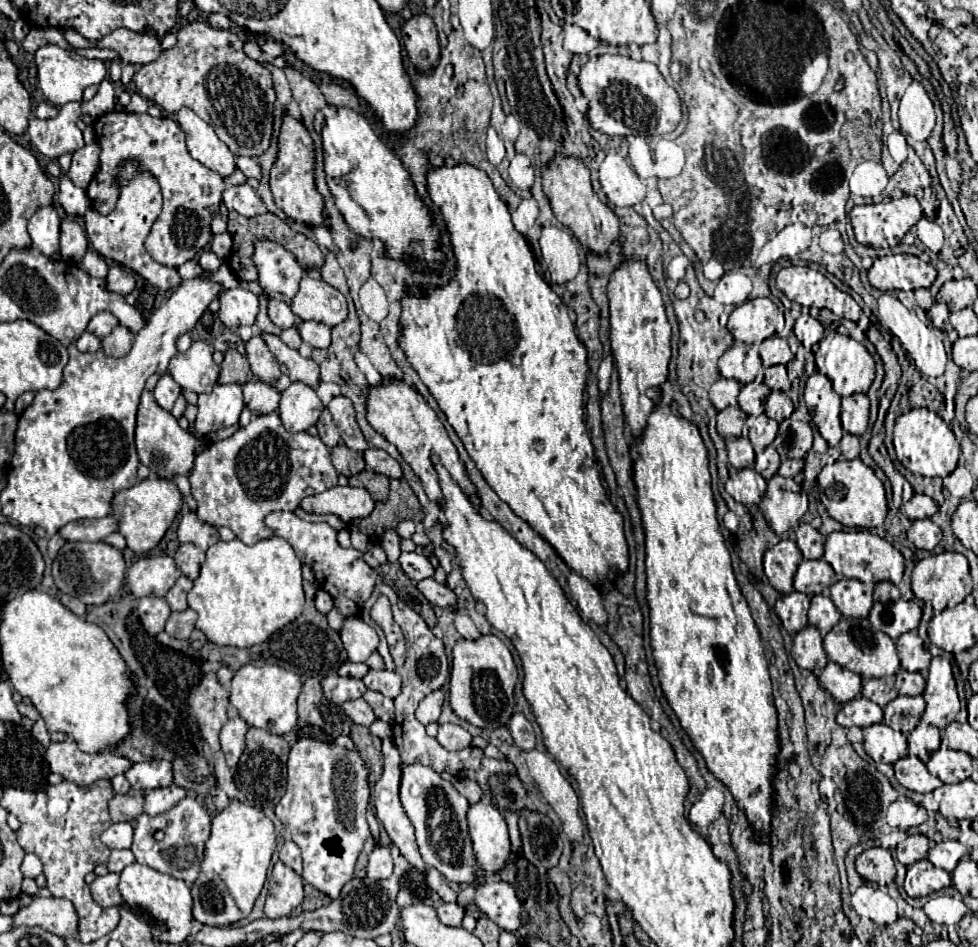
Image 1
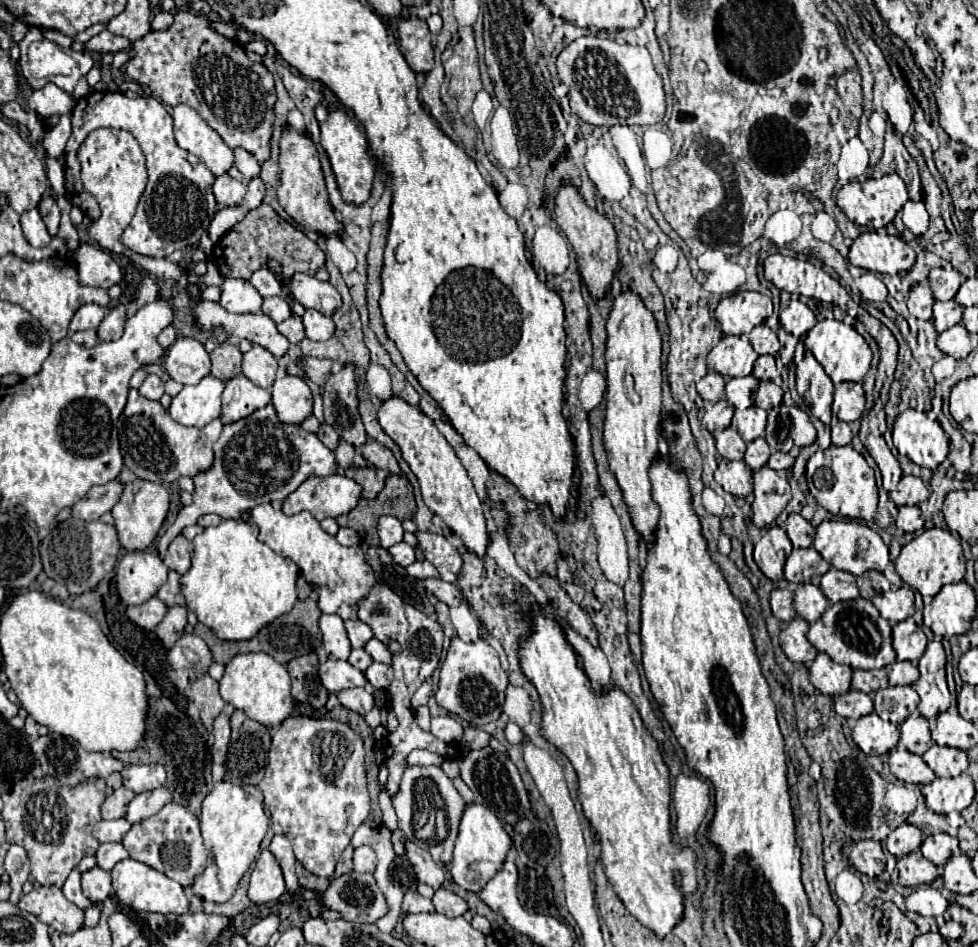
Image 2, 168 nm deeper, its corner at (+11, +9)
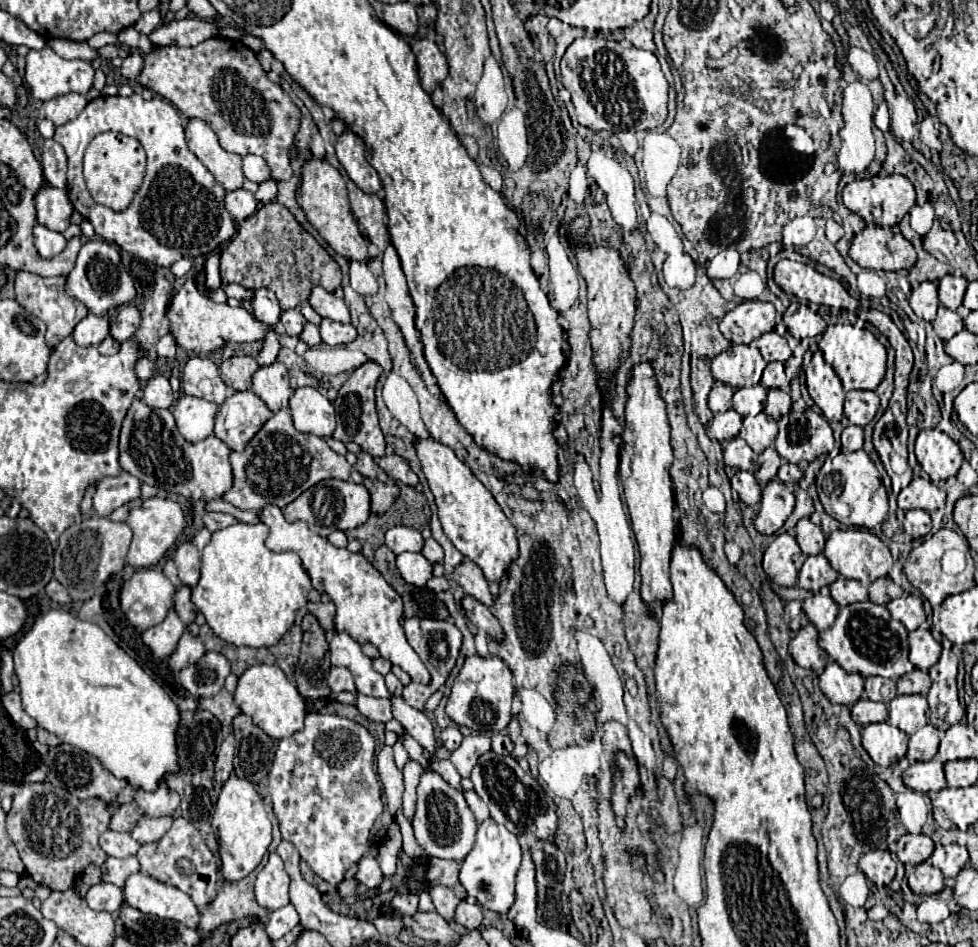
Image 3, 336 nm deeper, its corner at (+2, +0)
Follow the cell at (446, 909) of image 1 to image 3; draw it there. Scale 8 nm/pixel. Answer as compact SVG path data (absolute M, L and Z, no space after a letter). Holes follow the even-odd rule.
M462 900L456 908L456 922L466 926L468 930L474 930L482 924L482 908L470 900Z

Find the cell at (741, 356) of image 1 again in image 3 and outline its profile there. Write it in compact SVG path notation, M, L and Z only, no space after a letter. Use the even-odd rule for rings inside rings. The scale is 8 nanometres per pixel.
M732 344L712 360L710 374L714 380L732 388L744 388L758 384L764 368L766 360L762 360L754 344Z

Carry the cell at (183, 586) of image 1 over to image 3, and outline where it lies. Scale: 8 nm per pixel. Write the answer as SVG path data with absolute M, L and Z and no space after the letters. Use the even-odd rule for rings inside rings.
M182 586L182 588L176 592L176 596L174 596L174 610L176 610L176 614L180 616L180 620L182 620L184 624L194 622L194 620L196 620L196 614L198 614L196 606L194 606L192 600L190 600L190 594L192 594L192 590L190 590L188 586Z

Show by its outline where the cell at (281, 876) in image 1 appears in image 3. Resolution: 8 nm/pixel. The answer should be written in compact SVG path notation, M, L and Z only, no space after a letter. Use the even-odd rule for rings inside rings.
M270 852L268 862L258 872L258 878L254 884L258 904L268 908L268 910L276 910L276 908L286 906L290 902L288 882L290 882L290 878L286 874L282 858L276 852Z

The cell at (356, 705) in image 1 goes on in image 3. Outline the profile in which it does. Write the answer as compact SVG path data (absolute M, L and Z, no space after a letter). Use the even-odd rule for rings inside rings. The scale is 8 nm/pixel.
M358 694L356 700L356 708L374 722L390 722L392 720L392 702L388 698L372 698L372 696L364 696Z

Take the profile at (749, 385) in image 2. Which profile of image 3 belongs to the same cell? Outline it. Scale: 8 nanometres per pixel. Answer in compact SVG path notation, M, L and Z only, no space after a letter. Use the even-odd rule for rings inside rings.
M756 384L756 386L750 386L750 388L738 388L734 392L734 410L740 414L740 416L756 416L764 410L764 404L766 404L766 388Z

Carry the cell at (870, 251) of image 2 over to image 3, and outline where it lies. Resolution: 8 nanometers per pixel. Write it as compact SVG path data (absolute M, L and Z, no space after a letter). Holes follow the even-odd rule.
M868 224L854 234L850 258L870 270L908 270L914 266L914 246L898 232Z

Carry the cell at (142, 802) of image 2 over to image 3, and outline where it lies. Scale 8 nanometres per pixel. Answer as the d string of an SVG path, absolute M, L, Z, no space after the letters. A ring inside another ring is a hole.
M142 816L140 822L134 826L132 830L132 838L140 844L152 844L158 842L170 828L172 818L162 818L162 820L154 820L148 816Z

